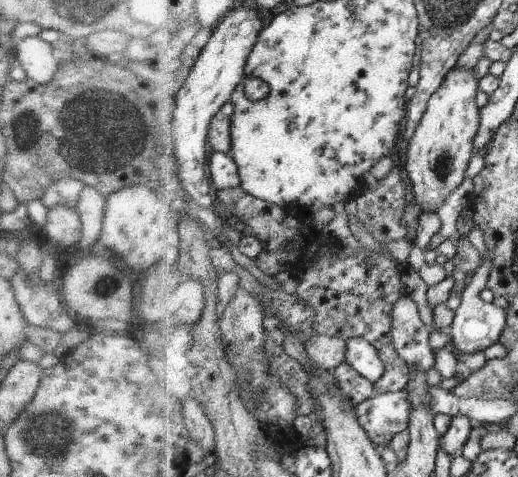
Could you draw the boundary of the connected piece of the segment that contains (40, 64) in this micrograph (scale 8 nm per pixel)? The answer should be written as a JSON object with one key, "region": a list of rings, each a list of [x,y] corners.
{"region":[[[30,36],[17,42],[16,55],[27,78],[44,85],[48,84],[56,70],[58,61],[52,54],[53,47],[39,36]]]}

